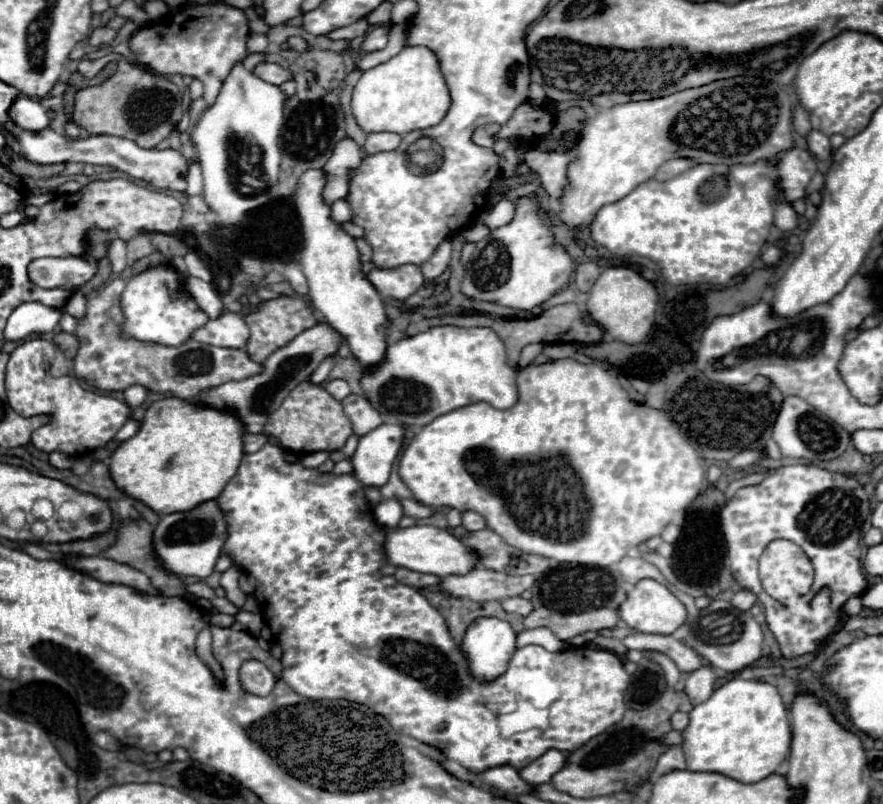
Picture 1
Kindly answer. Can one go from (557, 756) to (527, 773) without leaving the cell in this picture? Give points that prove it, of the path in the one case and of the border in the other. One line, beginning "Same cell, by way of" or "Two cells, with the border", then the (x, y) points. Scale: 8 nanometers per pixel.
Same cell, by way of (533, 779)

